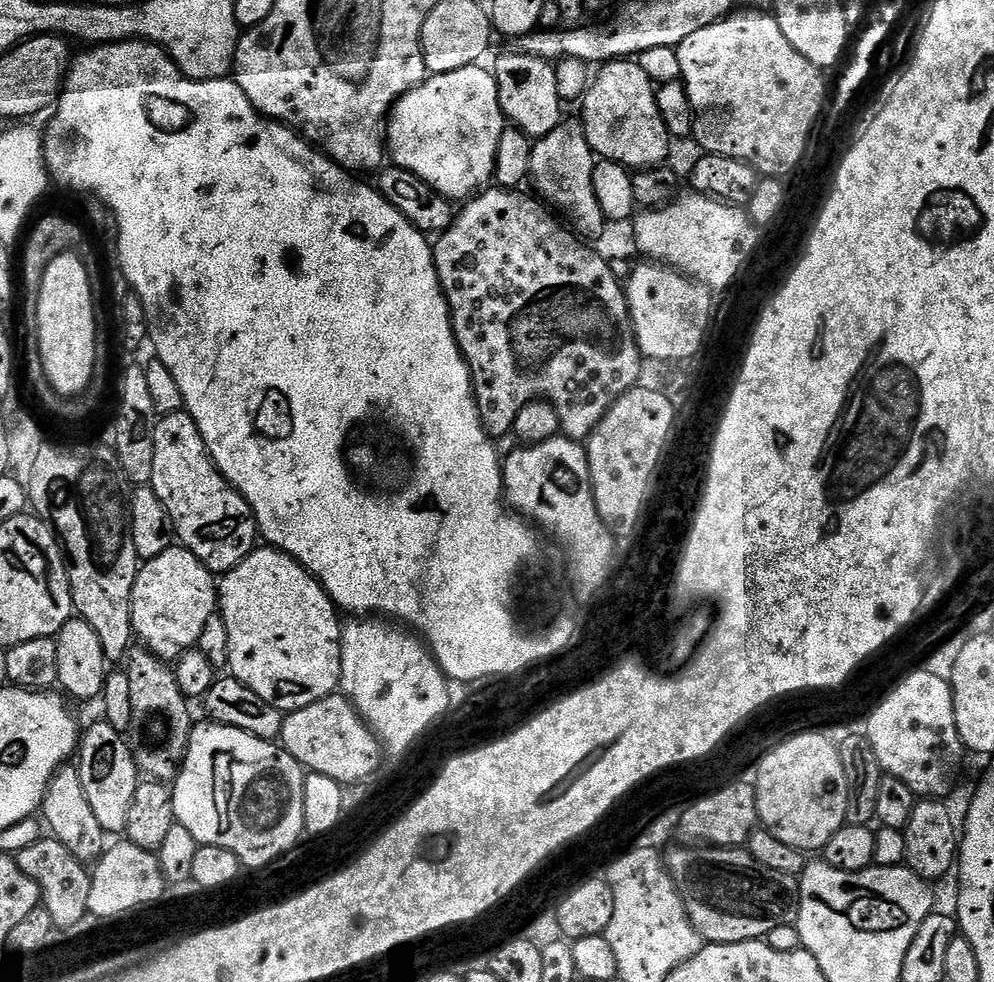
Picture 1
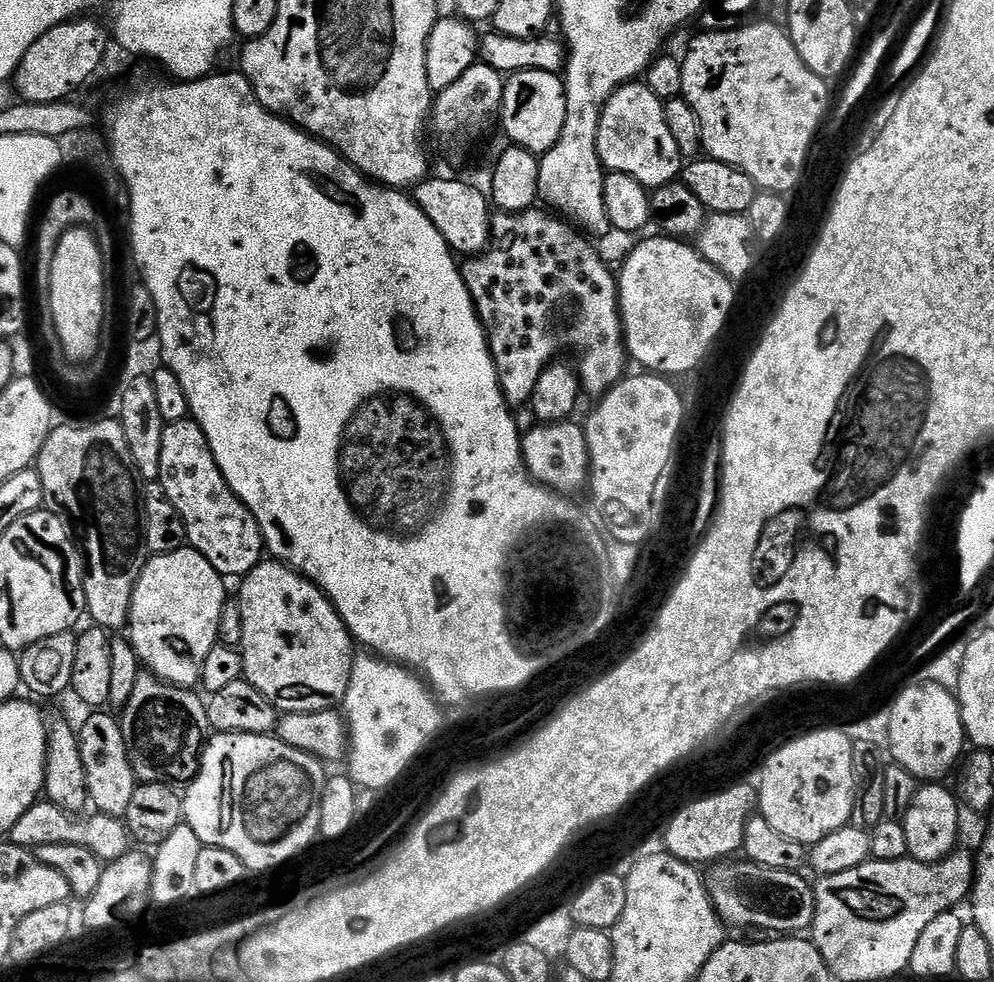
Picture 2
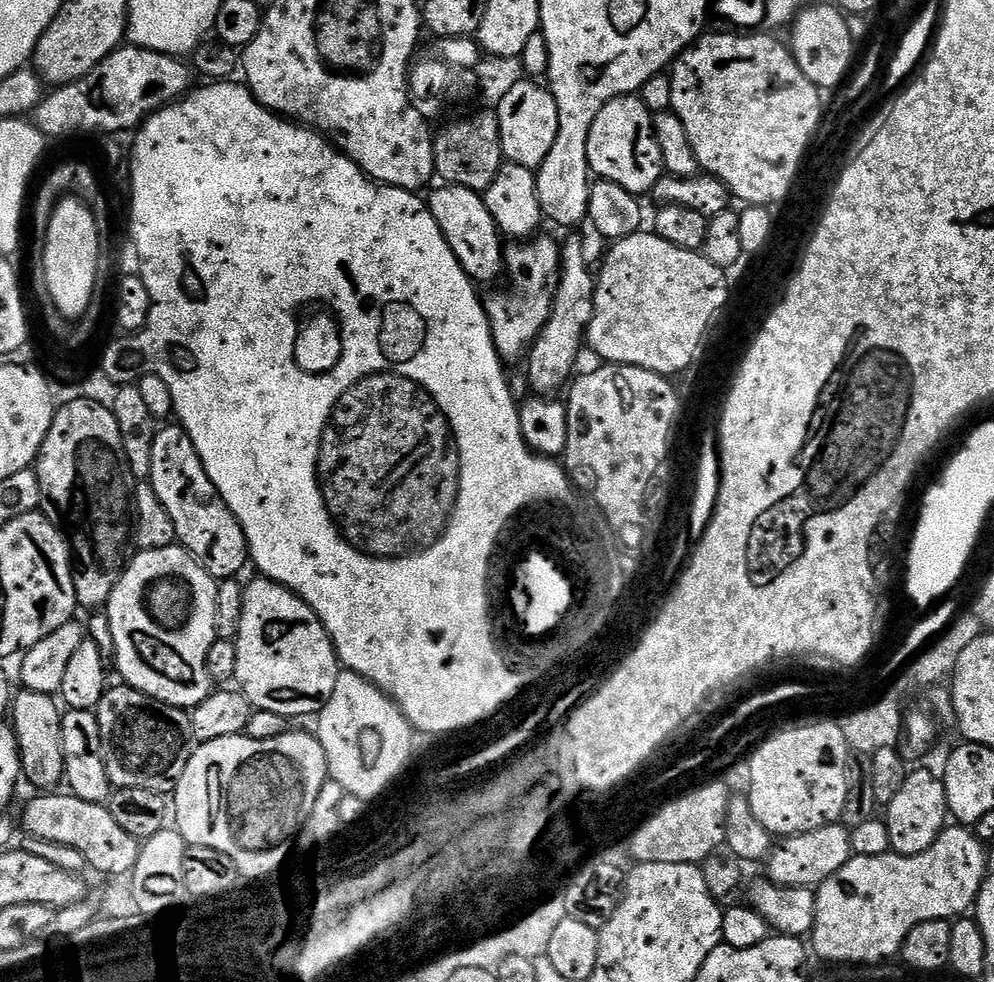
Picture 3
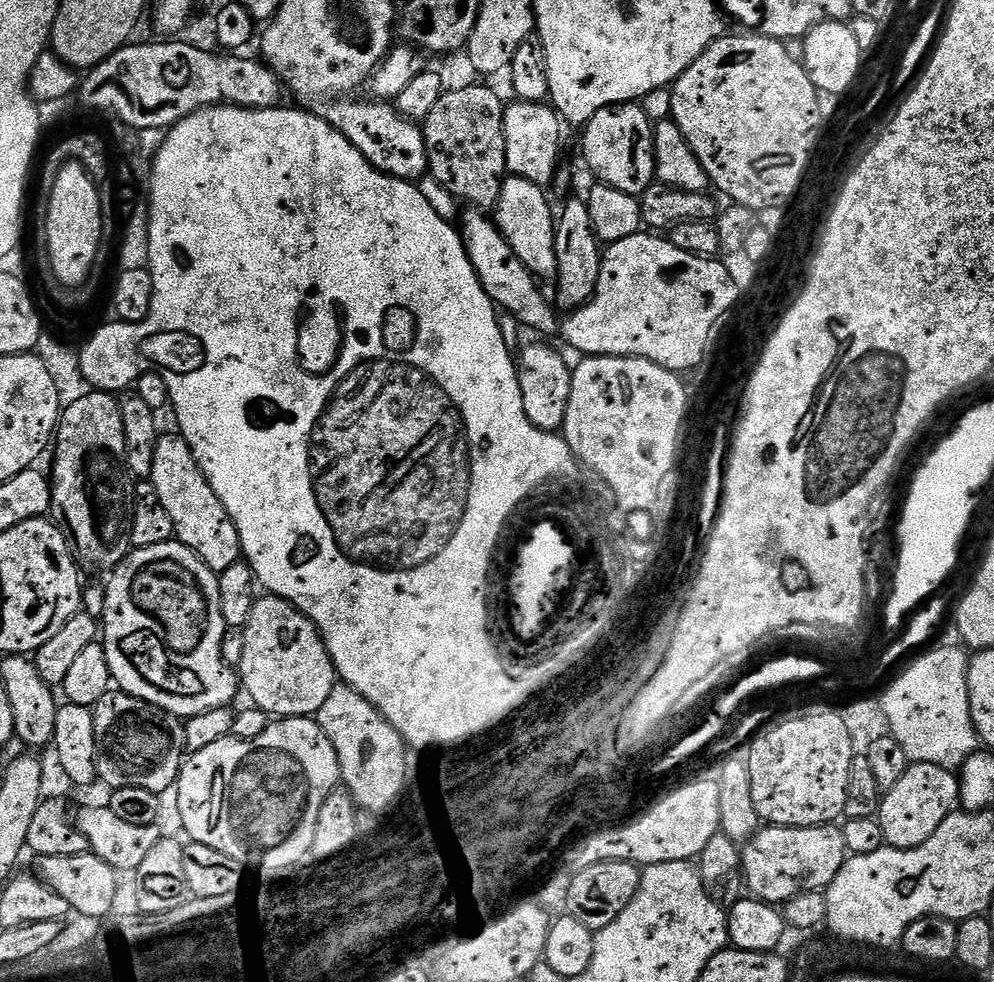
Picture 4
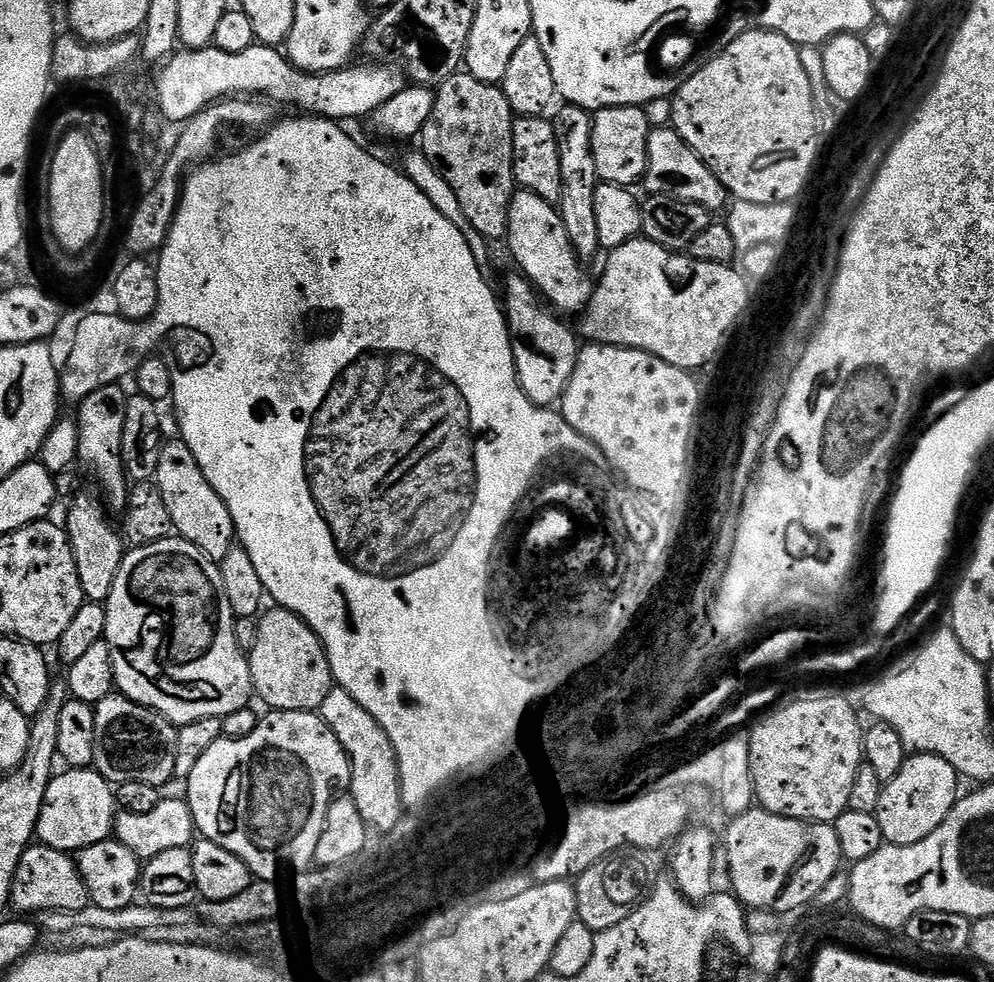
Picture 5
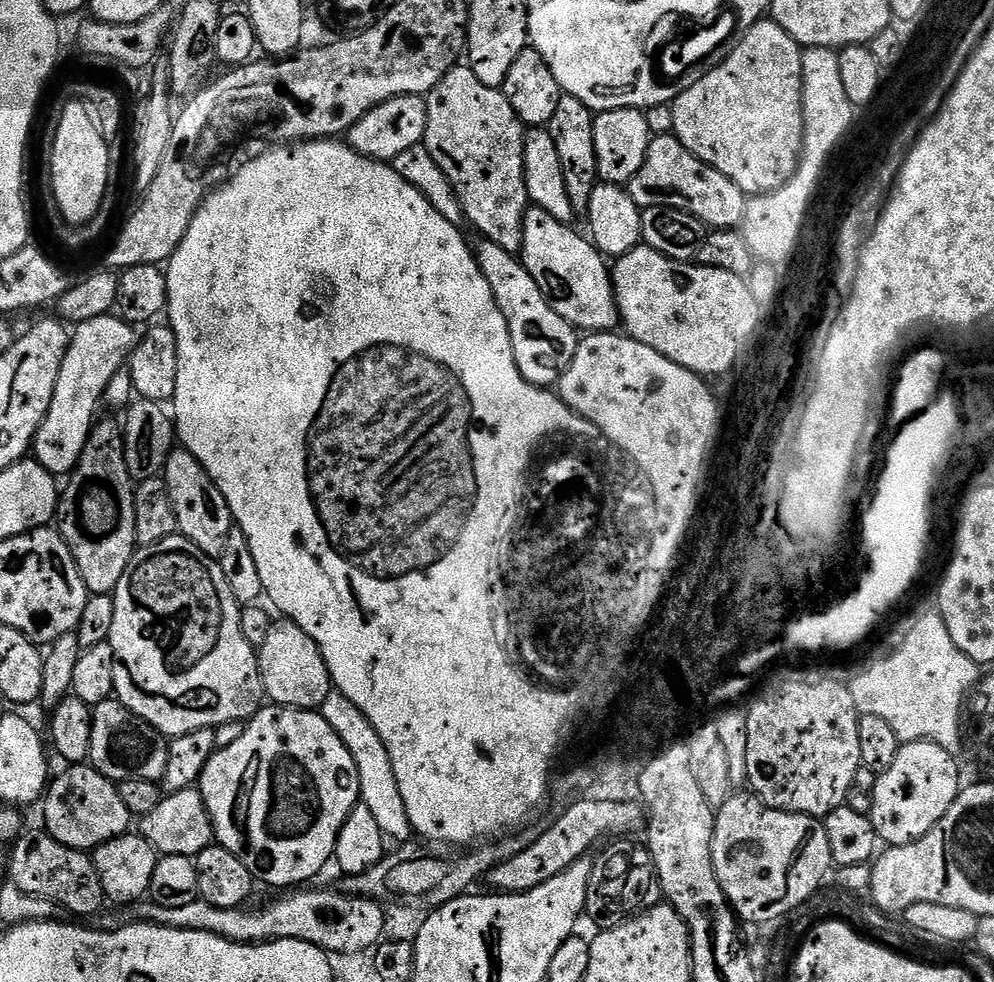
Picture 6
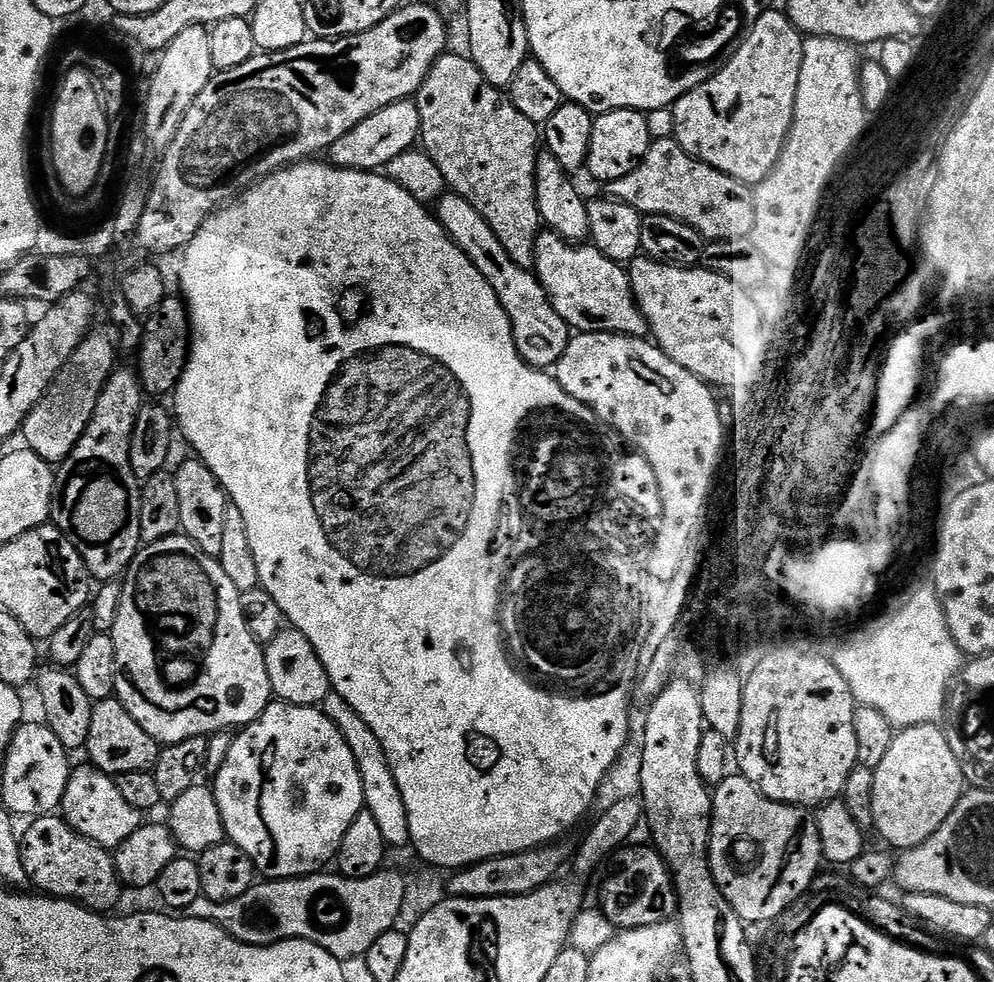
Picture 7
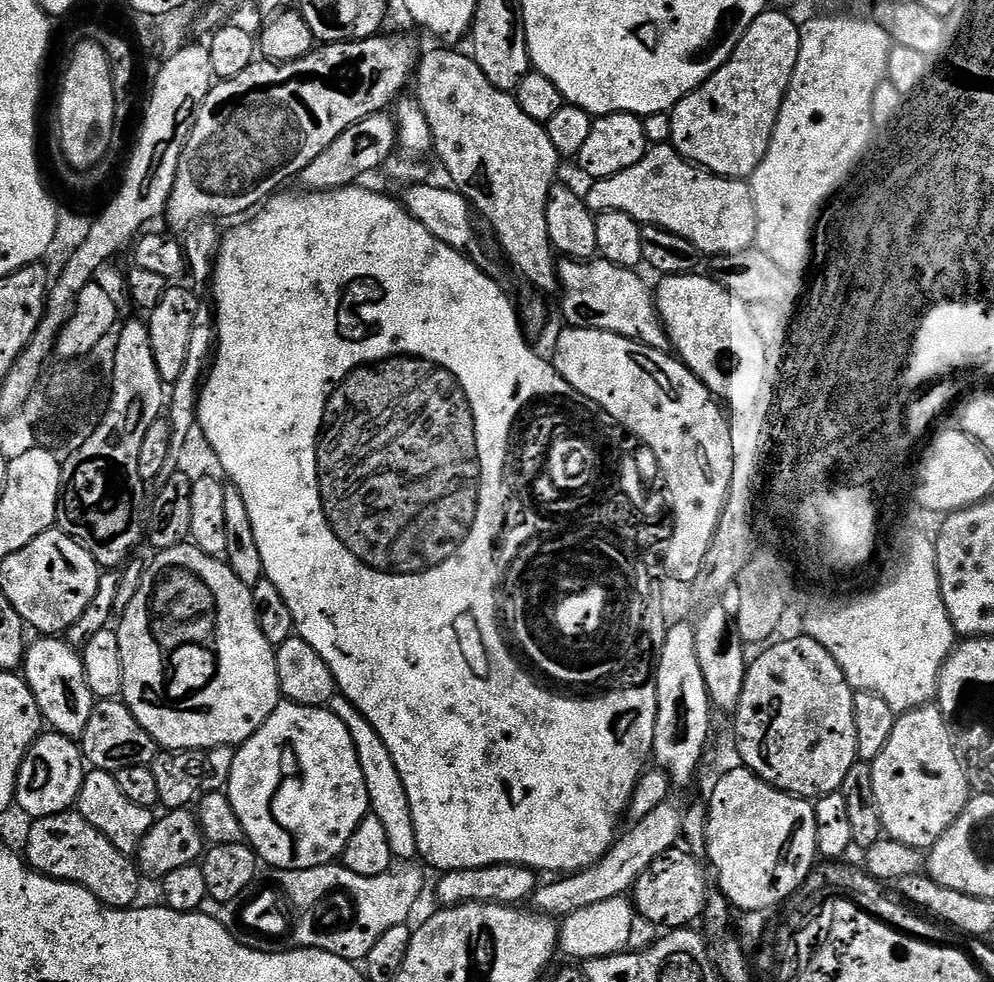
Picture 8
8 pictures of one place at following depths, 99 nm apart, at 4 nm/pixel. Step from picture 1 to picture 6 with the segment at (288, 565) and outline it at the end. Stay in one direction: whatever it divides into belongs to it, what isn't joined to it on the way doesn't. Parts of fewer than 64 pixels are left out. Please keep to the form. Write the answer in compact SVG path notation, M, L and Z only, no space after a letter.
M287 618L273 623L270 634L266 634L266 642L262 642L258 649L258 659L264 695L273 705L316 710L326 702L328 693L333 691L332 675L328 672L322 650L314 638L306 634L306 630Z

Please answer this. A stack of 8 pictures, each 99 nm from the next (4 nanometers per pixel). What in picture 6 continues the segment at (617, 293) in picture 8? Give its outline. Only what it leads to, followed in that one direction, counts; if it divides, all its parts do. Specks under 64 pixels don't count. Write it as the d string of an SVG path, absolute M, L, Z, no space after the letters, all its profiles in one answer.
M529 207L522 222L522 246L518 259L530 278L538 282L542 294L546 294L546 298L551 300L554 310L558 310L558 314L562 314L562 318L566 318L566 322L570 322L573 328L584 334L613 331L621 323L621 319L620 308L616 305L616 289L612 287L609 261L587 235L579 236L574 229L572 224L563 224L558 222L558 218L546 214L546 210Z

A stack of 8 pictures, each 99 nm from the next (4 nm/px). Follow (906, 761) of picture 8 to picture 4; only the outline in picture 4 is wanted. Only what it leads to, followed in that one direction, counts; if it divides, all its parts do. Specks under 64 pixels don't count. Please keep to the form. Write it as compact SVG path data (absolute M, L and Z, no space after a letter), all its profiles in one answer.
M909 764L906 774L883 793L878 819L882 826L884 842L890 848L913 848L922 846L942 822L960 804L960 782L951 768L937 764Z

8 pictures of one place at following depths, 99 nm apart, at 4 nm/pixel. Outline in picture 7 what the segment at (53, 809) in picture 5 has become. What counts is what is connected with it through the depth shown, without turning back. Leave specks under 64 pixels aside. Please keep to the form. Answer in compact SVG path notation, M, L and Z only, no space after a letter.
M95 766L87 767L73 767L59 811L64 821L78 834L82 834L82 838L90 838L90 842L98 842L98 846L109 850L118 849L122 842L126 842L126 838L130 838L130 834L134 834L134 830L140 828L142 813L130 806L126 798L122 798L113 777Z

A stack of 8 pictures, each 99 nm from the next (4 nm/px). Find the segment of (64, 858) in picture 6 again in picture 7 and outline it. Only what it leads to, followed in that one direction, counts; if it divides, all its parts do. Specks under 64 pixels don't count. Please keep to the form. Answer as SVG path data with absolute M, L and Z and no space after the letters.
M63 815L38 816L31 821L28 829L23 829L20 836L20 853L22 854L22 866L28 875L28 884L37 893L46 896L56 896L60 900L72 900L81 904L83 908L89 908L92 912L101 914L111 913L120 904L120 891L122 885L120 875L116 869L116 857L111 851L98 842L90 842L90 838L82 838L68 823Z

